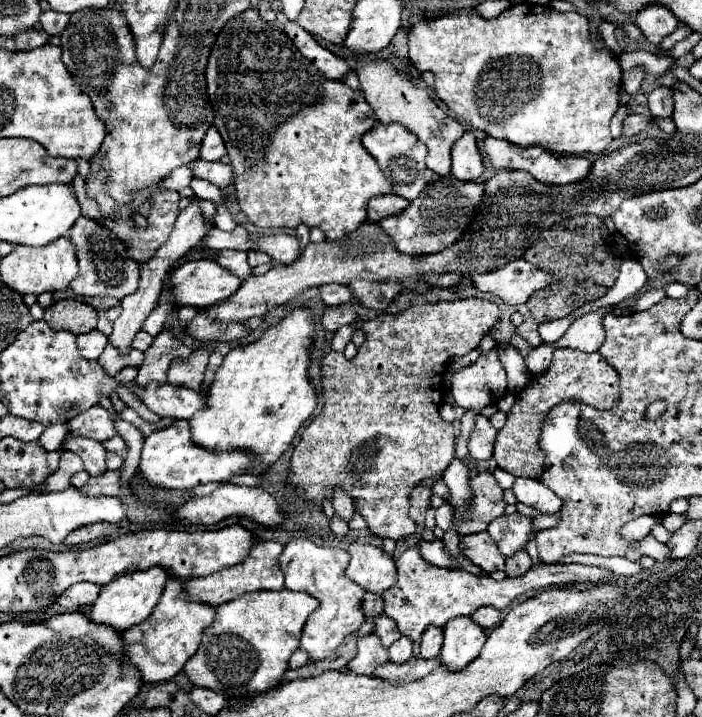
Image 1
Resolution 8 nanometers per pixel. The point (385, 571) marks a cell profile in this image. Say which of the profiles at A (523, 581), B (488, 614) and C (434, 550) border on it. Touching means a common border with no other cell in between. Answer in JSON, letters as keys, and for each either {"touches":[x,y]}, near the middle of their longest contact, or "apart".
{"A":{"touches":[395,579]},"B":"apart","C":"apart"}

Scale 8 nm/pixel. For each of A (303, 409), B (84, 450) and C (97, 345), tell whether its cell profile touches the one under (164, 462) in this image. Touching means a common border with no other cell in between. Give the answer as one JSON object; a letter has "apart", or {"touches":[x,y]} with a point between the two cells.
{"A":{"touches":[221,449]},"B":"apart","C":"apart"}

